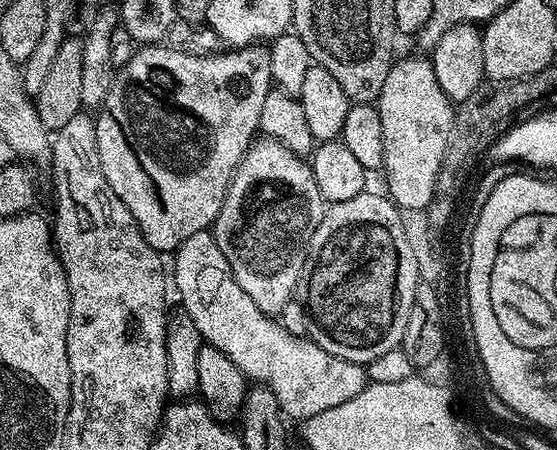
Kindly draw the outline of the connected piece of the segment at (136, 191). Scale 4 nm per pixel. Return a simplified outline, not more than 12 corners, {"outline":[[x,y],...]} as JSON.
{"outline":[[264,43],[145,45],[95,114],[146,243],[211,230],[274,82]]}

